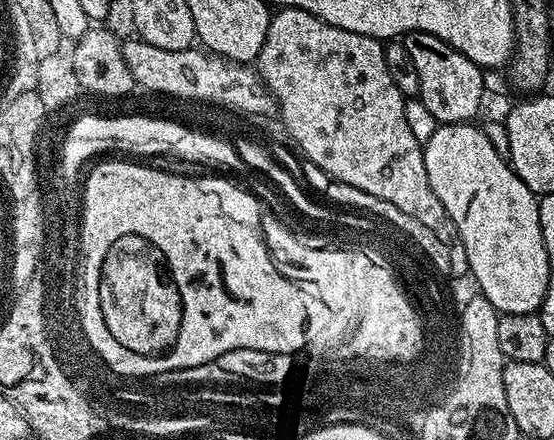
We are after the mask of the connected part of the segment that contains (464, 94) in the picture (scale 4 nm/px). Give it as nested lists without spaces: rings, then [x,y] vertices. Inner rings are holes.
[[[407,33],[404,40],[408,55],[412,55],[412,63],[416,63],[417,98],[424,103],[424,107],[438,123],[444,125],[473,122],[486,93],[486,84],[482,78],[484,70],[472,63],[472,59],[456,51],[456,47],[444,43],[444,39],[436,39],[436,35],[431,33]]]

